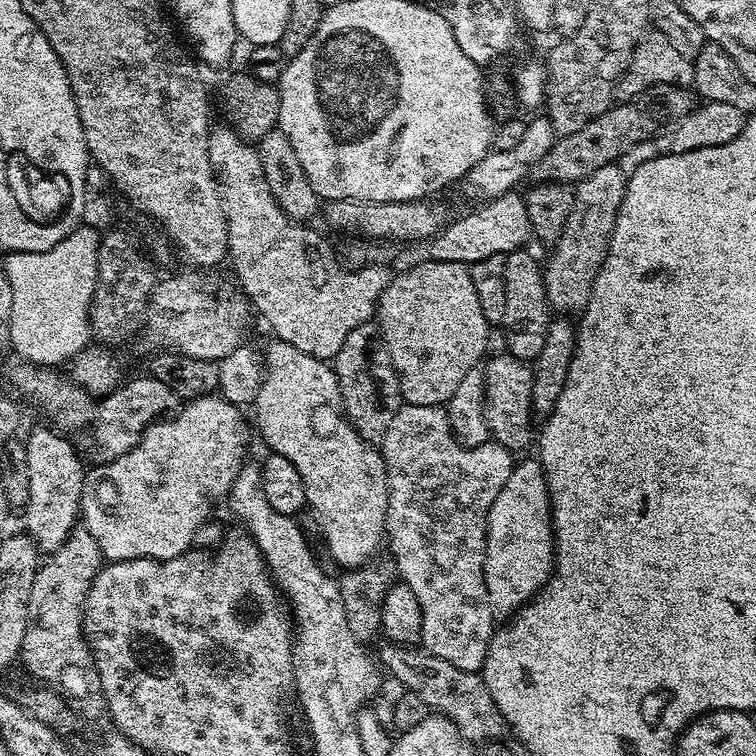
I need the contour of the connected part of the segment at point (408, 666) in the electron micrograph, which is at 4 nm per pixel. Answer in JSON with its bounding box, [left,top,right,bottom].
[378,642,506,746]

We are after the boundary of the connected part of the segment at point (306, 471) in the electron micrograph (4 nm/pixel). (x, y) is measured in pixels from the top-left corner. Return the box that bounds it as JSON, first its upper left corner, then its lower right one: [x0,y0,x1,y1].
[254,339,388,569]

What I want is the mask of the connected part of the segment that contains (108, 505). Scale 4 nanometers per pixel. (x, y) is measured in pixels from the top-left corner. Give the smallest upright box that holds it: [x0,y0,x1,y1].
[80,394,248,561]

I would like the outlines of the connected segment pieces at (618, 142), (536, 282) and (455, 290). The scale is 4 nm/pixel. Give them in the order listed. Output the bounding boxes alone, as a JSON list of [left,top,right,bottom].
[[534,84,694,185],[502,250,550,362],[374,258,490,406]]

